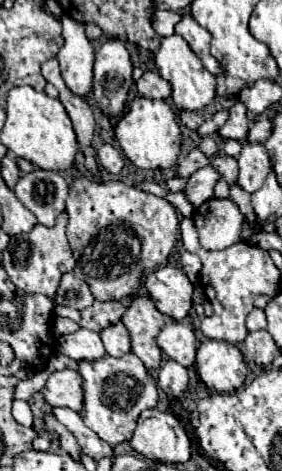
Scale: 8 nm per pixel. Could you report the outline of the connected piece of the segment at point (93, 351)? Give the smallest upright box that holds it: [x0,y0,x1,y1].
[59,329,105,361]

